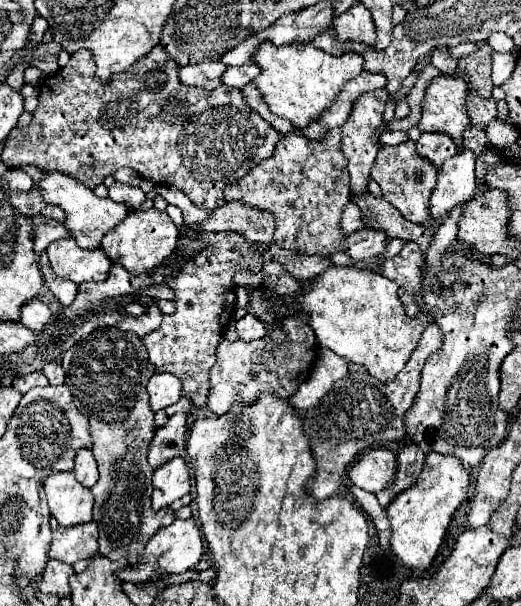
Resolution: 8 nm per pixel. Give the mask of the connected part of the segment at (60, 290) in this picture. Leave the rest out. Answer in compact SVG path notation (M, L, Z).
M40 254L40 270L42 270L42 276L44 276L44 284L50 288L50 292L52 292L64 306L68 306L68 304L76 298L78 284L68 282L68 280L62 280L62 278L58 278L56 274L52 274L52 268L50 268L50 264L48 264L48 256L46 256L46 254Z

